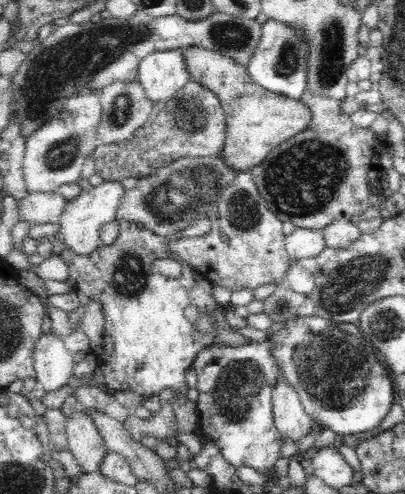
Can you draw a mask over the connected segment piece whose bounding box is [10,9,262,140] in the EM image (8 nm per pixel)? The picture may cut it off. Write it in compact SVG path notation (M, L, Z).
M137 9L129 19L110 17L103 18L97 23L91 21L83 24L68 22L65 25L55 27L38 45L31 45L30 52L26 54L24 62L10 79L10 93L12 93L10 106L13 118L16 119L16 124L20 127L20 135L24 135L24 139L28 140L29 136L34 134L44 123L55 119L63 111L64 101L71 99L72 95L80 95L84 90L100 90L113 82L136 81L139 64L145 56L151 55L153 52L202 47L220 51L223 55L234 59L236 63L247 68L261 36L262 24L255 19L230 16L216 10L208 18L195 23L186 21L176 13L163 17L151 17L140 9Z

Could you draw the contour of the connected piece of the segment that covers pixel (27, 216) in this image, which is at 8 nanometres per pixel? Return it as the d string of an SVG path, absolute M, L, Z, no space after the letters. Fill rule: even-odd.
M60 192L31 194L17 202L17 222L28 222L30 227L58 223L67 200Z

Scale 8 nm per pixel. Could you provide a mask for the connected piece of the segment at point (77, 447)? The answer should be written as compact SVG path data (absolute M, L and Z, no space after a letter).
M79 407L67 420L67 445L83 473L100 470L100 464L108 452L108 447L98 432L98 427L90 413Z

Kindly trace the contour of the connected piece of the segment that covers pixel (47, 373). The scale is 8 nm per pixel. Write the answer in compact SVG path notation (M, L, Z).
M52 332L40 336L33 350L33 367L38 386L54 392L62 388L73 376L73 356L64 344L64 338Z

